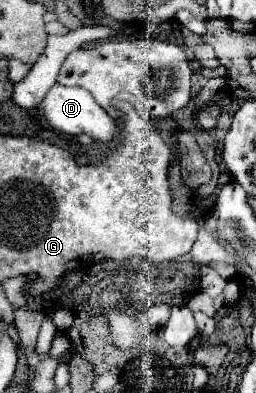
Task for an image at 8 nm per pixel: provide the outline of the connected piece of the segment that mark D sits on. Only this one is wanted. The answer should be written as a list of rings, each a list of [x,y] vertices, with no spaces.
[[[55,84],[47,92],[47,96],[43,98],[39,108],[41,108],[45,120],[51,124],[51,128],[55,128],[59,132],[65,132],[65,134],[71,134],[71,136],[89,134],[89,136],[103,140],[103,142],[111,142],[113,138],[119,136],[117,122],[111,116],[107,116],[107,112],[103,112],[103,108],[83,88],[69,88],[69,86],[63,86],[63,84]]]

